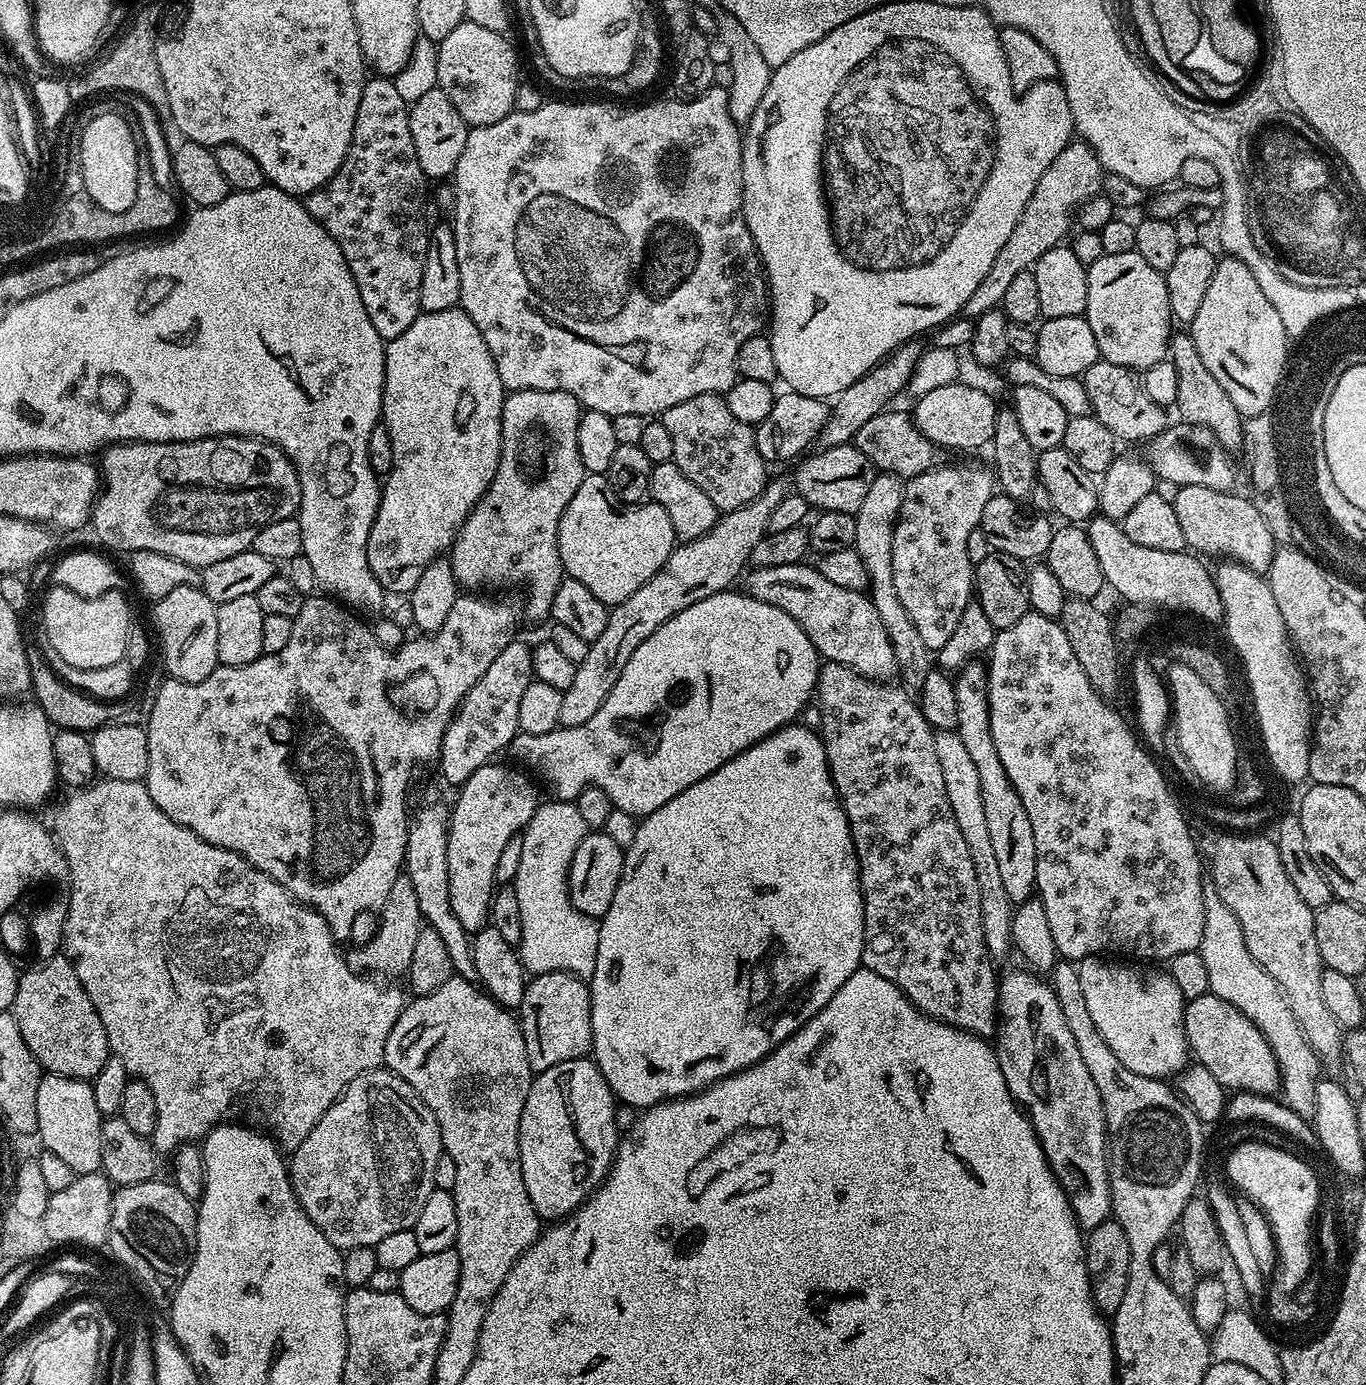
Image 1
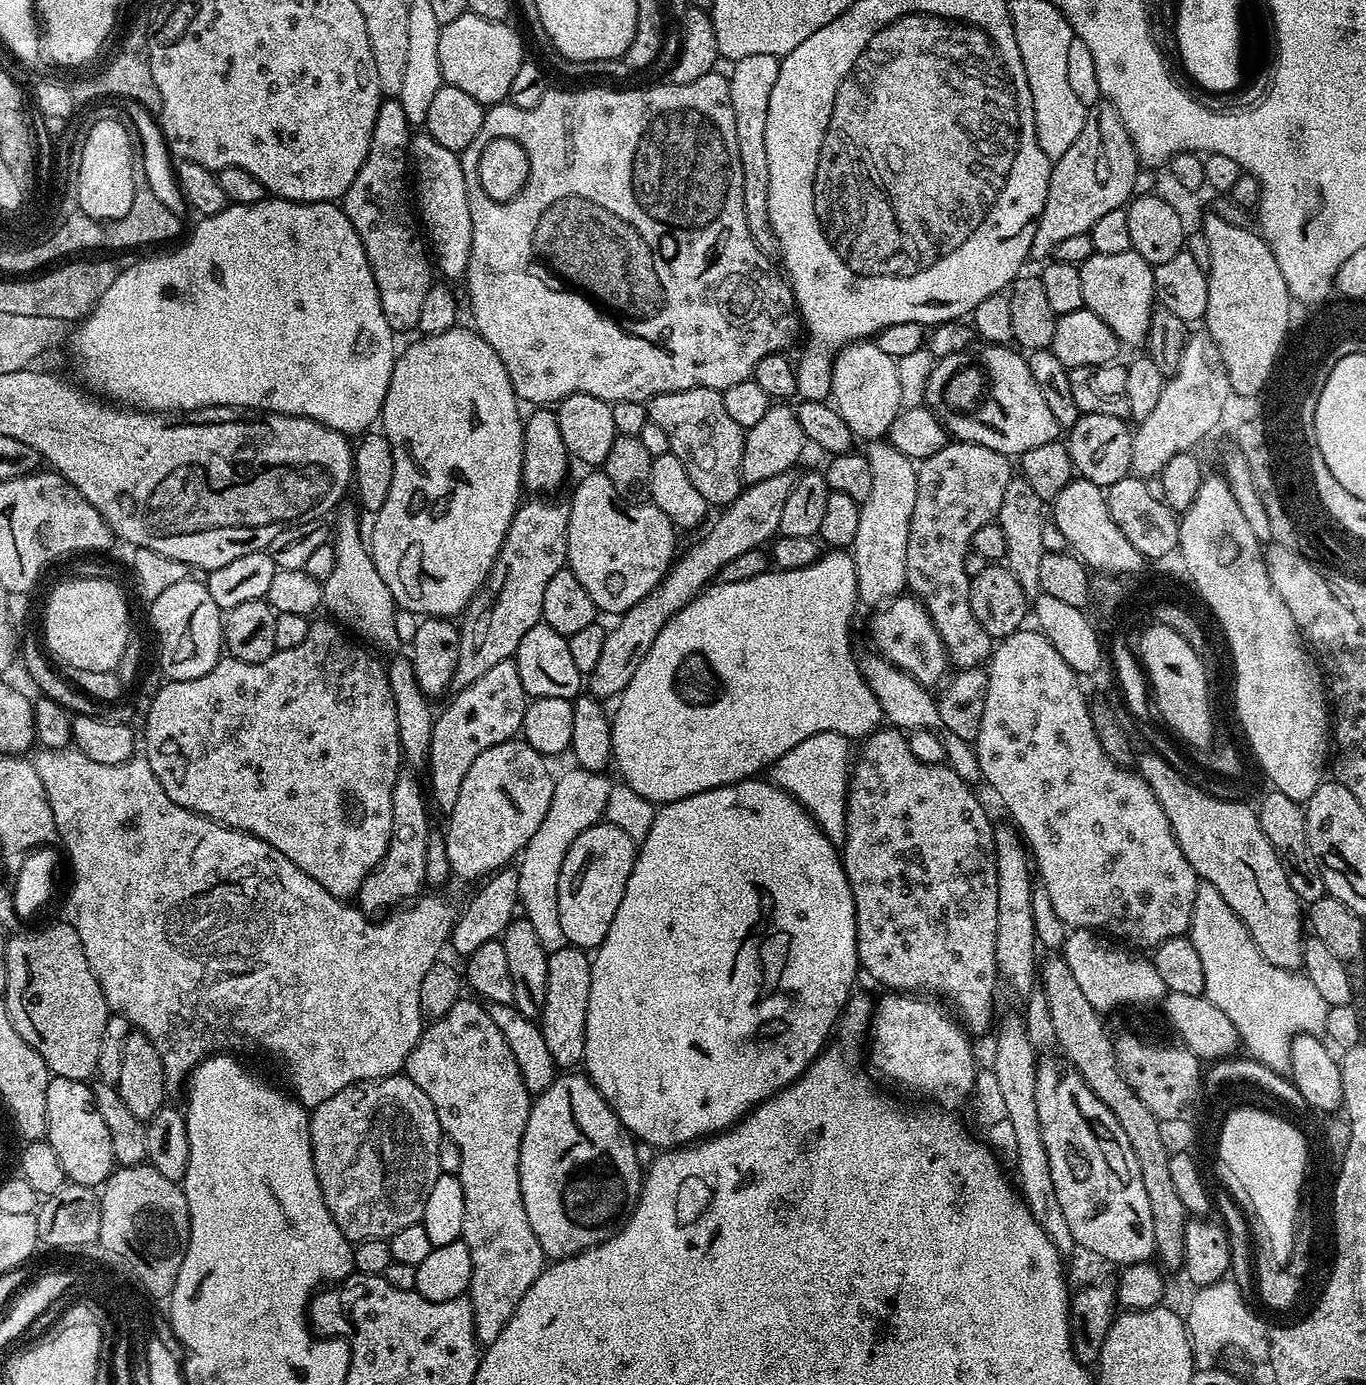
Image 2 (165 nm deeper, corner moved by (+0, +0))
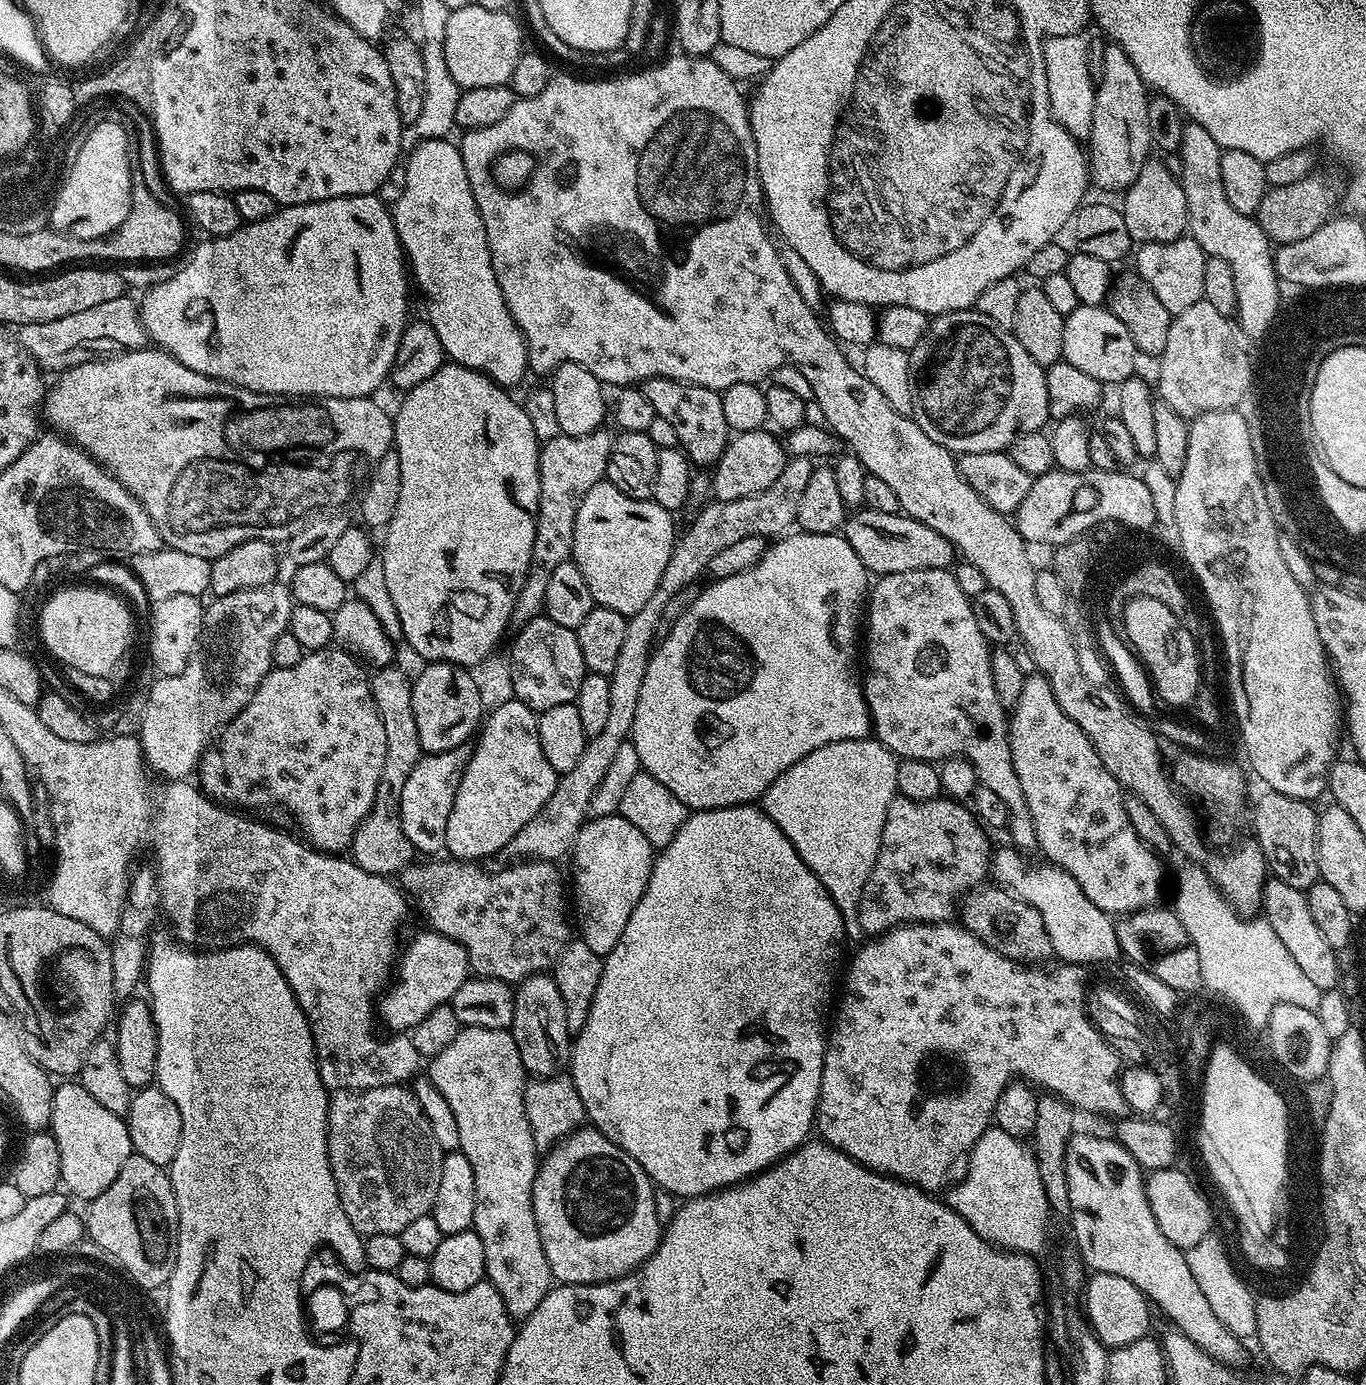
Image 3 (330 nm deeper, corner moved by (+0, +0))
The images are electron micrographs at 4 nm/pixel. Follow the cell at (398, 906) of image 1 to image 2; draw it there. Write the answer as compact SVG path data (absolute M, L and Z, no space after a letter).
M408 770L404 771L397 775L394 786L394 798L392 799L394 822L390 834L390 846L386 846L386 854L382 862L378 862L378 866L364 879L358 893L358 907L365 914L387 913L403 905L409 898L419 897L422 892L420 887L425 887L426 884L426 846L430 831L429 805L426 803L425 793L424 796L420 793L419 782L411 776L413 773Z

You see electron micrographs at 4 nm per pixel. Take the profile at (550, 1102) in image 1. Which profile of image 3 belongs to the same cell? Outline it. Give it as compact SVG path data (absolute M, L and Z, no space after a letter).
M581 1126L567 1138L555 1144L539 1161L532 1191L532 1209L550 1262L552 1279L562 1284L601 1284L617 1280L641 1268L656 1252L662 1239L662 1220L656 1213L657 1189L652 1180L610 1138L591 1126Z

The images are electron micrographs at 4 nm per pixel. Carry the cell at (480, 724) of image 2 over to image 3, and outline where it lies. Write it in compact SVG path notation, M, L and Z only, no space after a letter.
M467 747L430 752L421 755L414 770L410 770L410 778L406 778L406 787L400 799L400 821L406 838L410 838L417 853L445 851L446 822L450 822L450 810L454 806L454 798L458 794L469 755Z

